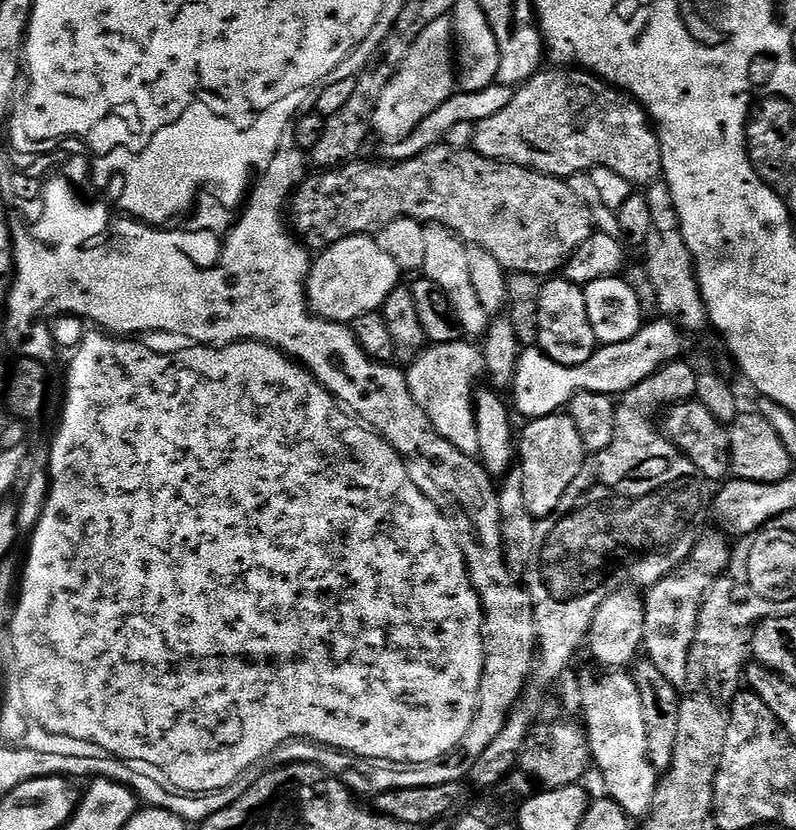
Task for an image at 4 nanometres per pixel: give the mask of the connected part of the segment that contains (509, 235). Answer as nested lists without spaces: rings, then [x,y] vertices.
[[[444,142],[409,160],[383,163],[367,164],[364,158],[360,158],[316,174],[320,176],[309,175],[291,193],[290,228],[302,238],[305,248],[323,250],[342,242],[347,236],[375,234],[382,226],[405,216],[411,220],[443,224],[465,245],[492,254],[509,273],[525,272],[528,276],[548,278],[559,273],[572,252],[594,235],[593,209],[574,194],[567,179],[559,176],[548,176],[545,172],[523,168],[520,164],[508,164],[504,160],[491,160],[479,156],[475,150],[461,150]]]

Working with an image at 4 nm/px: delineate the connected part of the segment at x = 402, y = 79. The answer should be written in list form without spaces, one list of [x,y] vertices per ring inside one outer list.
[[[447,19],[425,23],[424,28],[415,36],[404,60],[389,78],[382,96],[378,98],[372,116],[372,131],[377,137],[385,136],[383,139],[391,142],[408,136],[443,100],[449,100],[453,96],[453,44],[454,33]]]

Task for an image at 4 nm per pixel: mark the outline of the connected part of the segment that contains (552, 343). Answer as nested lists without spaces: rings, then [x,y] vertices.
[[[548,278],[540,285],[540,297],[534,309],[536,315],[536,340],[540,351],[545,352],[554,362],[562,366],[582,366],[595,354],[598,341],[594,334],[594,326],[590,326],[590,314],[586,314],[586,298],[581,285],[563,278]]]

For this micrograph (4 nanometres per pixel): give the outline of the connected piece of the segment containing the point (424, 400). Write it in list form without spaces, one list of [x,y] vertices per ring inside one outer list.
[[[458,339],[452,344],[433,344],[425,347],[416,357],[413,364],[407,365],[406,375],[410,394],[414,394],[414,402],[422,406],[426,418],[438,430],[450,446],[462,450],[462,454],[479,457],[478,426],[476,425],[476,409],[474,407],[474,387],[472,383],[485,375],[484,354],[479,347],[464,344]]]

